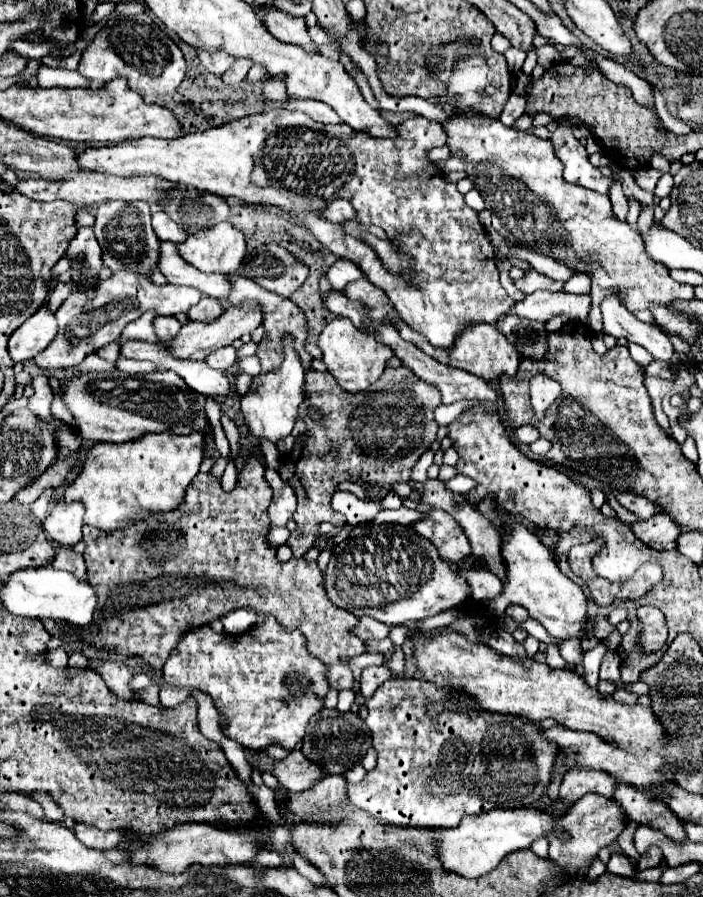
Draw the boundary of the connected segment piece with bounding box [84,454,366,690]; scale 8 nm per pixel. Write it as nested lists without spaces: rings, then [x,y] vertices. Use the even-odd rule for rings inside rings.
[[[250,454],[246,456],[246,468],[240,472],[238,476],[238,484],[236,488],[226,494],[220,486],[220,480],[218,478],[212,478],[210,474],[198,474],[194,478],[194,482],[190,484],[188,488],[188,494],[186,494],[186,500],[182,502],[180,508],[172,510],[172,512],[160,512],[160,514],[148,514],[142,522],[134,522],[130,524],[128,528],[124,530],[116,530],[116,532],[102,532],[98,528],[90,528],[90,526],[84,526],[84,542],[86,542],[86,554],[84,554],[84,560],[86,560],[86,568],[88,568],[88,582],[94,586],[96,594],[98,594],[98,608],[96,608],[96,622],[94,626],[86,628],[84,630],[84,642],[90,644],[90,646],[96,646],[96,648],[112,648],[116,650],[116,654],[124,654],[124,656],[142,656],[154,670],[160,670],[164,666],[164,662],[168,660],[172,648],[178,644],[178,640],[190,632],[192,628],[198,628],[198,626],[204,626],[204,624],[210,624],[212,620],[216,618],[222,618],[226,616],[228,612],[232,612],[232,598],[260,598],[258,602],[258,612],[260,614],[266,614],[266,616],[274,616],[278,622],[282,622],[284,628],[288,630],[302,630],[302,634],[308,638],[308,650],[312,656],[320,658],[326,666],[328,666],[328,682],[330,682],[330,688],[338,688],[338,690],[344,690],[344,688],[352,688],[354,684],[354,678],[352,678],[352,670],[346,666],[346,660],[352,658],[352,656],[358,656],[362,652],[366,652],[366,646],[360,638],[352,636],[350,630],[358,624],[358,618],[338,606],[334,606],[328,596],[326,596],[326,590],[324,590],[324,574],[320,572],[318,564],[316,562],[306,562],[304,558],[300,560],[290,560],[290,562],[278,562],[276,560],[276,548],[268,542],[268,530],[270,530],[270,520],[268,520],[268,506],[270,506],[270,500],[272,500],[272,488],[270,484],[266,482],[264,478],[264,466],[260,464],[260,458],[256,454]]]

